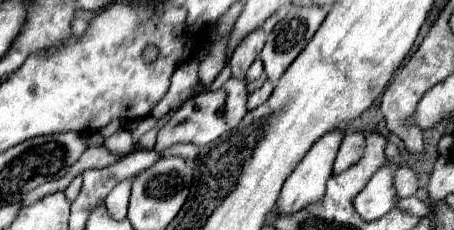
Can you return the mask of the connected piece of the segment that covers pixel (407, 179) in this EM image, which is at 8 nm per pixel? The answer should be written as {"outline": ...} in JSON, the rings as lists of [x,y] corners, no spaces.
{"outline":[[[399,166],[395,170],[395,188],[397,188],[397,196],[407,198],[413,196],[417,192],[417,172],[411,170],[409,166]]]}

